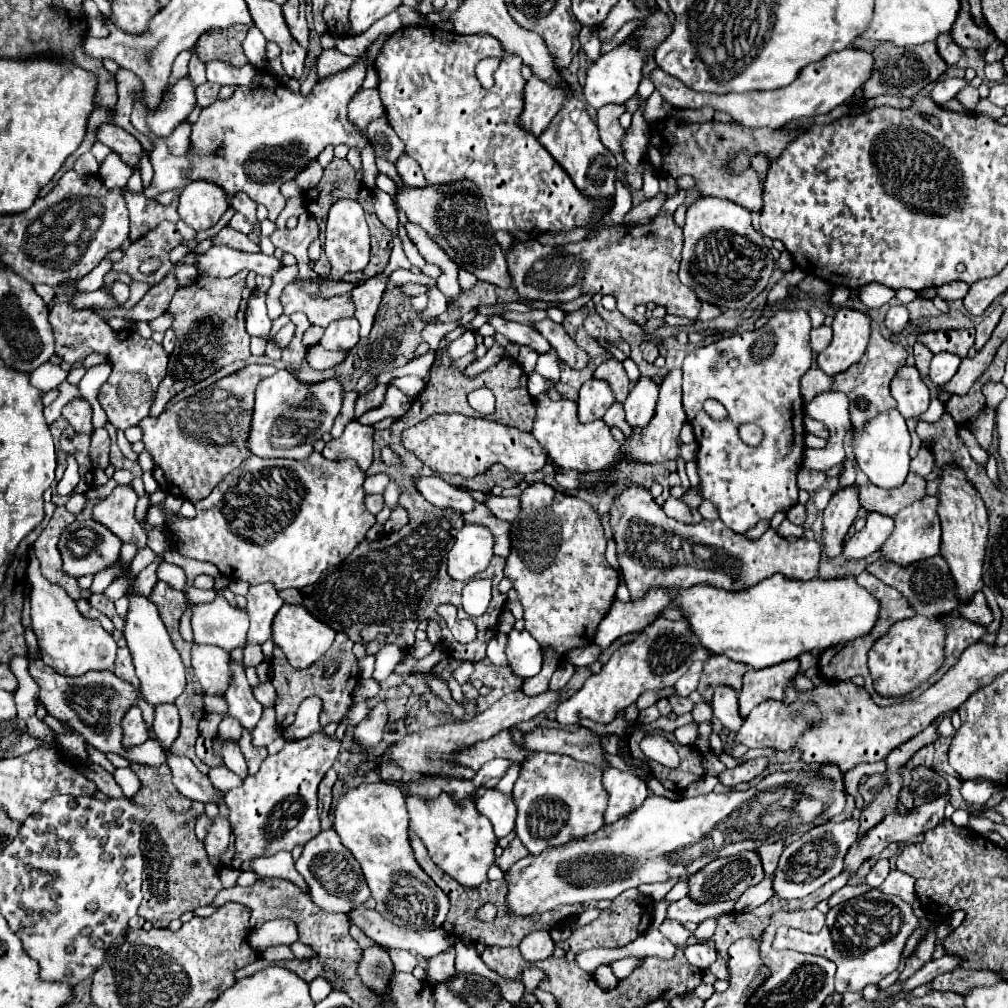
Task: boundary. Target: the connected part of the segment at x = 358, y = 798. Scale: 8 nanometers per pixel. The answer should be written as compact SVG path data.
M386 782L360 784L344 792L334 808L334 830L340 836L340 842L360 862L368 888L372 890L372 898L376 900L376 912L406 930L434 930L434 928L440 928L442 922L446 920L446 914L450 910L450 900L414 860L414 854L408 842L408 834L406 834L408 822L410 820L408 820L408 810L406 810L402 792L396 786L386 784Z

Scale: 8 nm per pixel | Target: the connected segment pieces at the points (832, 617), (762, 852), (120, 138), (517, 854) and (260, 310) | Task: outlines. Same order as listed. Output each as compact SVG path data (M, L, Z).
M774 574L758 586L746 590L722 590L710 584L698 584L686 590L650 588L642 598L620 602L616 600L600 622L594 642L608 648L616 638L632 632L642 632L662 610L674 604L700 644L712 654L728 656L754 670L794 660L802 652L818 648L820 652L838 644L866 636L878 618L878 600L856 584L854 578L844 580L788 580Z
M778 840L778 842L774 842L774 844L758 846L756 854L760 856L760 862L762 862L762 866L764 866L764 874L766 874L768 878L774 878L774 870L776 870L776 866L778 866L778 858L780 858L784 846L786 846L786 844L784 844L782 840Z
M102 124L96 132L98 140L104 142L112 152L120 154L120 158L134 168L134 174L130 176L128 180L128 190L132 192L142 192L142 180L140 180L140 158L144 154L144 148L142 144L132 136L128 134L126 130L118 128L118 126L112 126L112 124Z
M514 838L514 840L508 844L508 848L504 848L502 856L496 858L496 866L498 866L502 872L508 872L510 866L512 866L514 862L518 862L520 858L524 858L524 856L528 856L528 850L522 846L522 842L520 842L518 838Z
M254 290L246 310L246 332L250 336L270 340L270 328L272 328L272 320L266 314L266 294L260 290Z

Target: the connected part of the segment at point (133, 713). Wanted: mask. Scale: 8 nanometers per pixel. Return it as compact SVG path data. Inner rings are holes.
M132 706L124 718L122 718L122 746L132 748L132 746L140 746L142 742L148 740L148 726L142 720L140 708Z

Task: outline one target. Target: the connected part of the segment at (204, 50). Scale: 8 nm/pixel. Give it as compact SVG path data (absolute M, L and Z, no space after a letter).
M234 24L224 30L202 34L194 50L202 62L220 60L220 62L230 62L232 66L244 66L246 64L246 54L242 50L244 38L246 38L246 26Z

